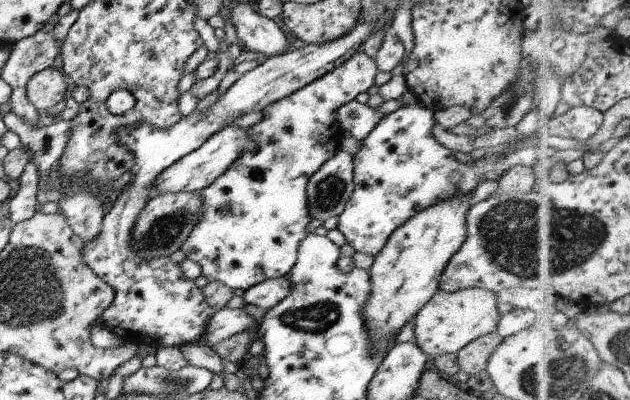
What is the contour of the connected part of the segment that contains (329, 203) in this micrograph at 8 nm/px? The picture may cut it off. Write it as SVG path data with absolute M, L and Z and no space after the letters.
M336 151L307 180L307 211L310 219L325 221L337 217L354 188L352 157Z

